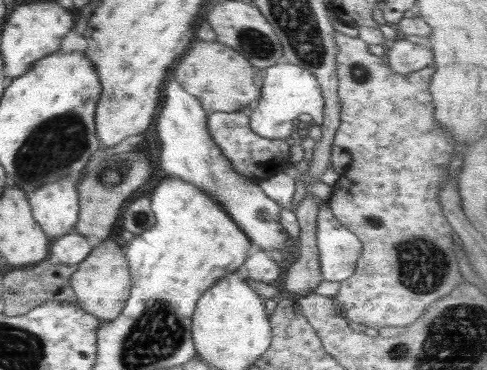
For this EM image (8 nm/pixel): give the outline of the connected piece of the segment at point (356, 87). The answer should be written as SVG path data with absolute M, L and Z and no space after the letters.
M334 30L334 42L338 46L338 54L336 56L337 66L337 78L338 88L337 95L340 97L340 124L337 128L334 136L334 145L348 151L352 157L352 163L347 172L342 175L342 180L337 181L333 185L335 190L328 199L328 204L331 206L334 217L342 223L342 226L354 233L363 244L362 254L358 257L358 262L354 273L351 278L343 281L340 284L338 294L335 295L335 304L341 310L341 313L354 322L363 324L364 326L380 329L384 326L396 326L404 328L406 325L416 321L424 311L426 306L431 305L438 298L446 296L460 280L460 272L458 272L458 264L456 264L456 256L450 248L450 226L440 210L440 204L438 204L438 188L440 188L440 182L442 182L442 174L446 172L446 166L450 162L450 156L454 152L454 136L446 130L442 130L436 121L434 121L434 110L431 94L429 91L430 80L434 74L435 67L428 65L422 70L407 74L407 76L396 74L390 70L390 66L384 62L381 56L375 55L368 51L369 44L366 44L360 37L350 37Z

